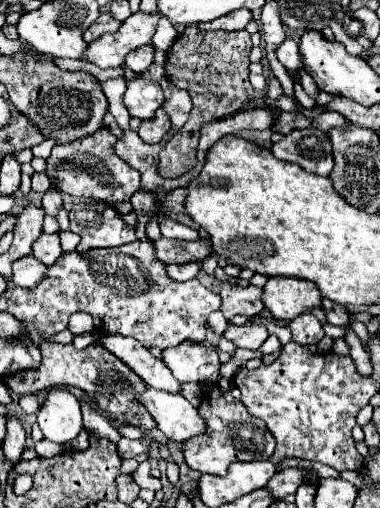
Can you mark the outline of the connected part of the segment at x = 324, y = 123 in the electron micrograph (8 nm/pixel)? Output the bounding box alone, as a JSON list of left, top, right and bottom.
[310,111,348,131]

